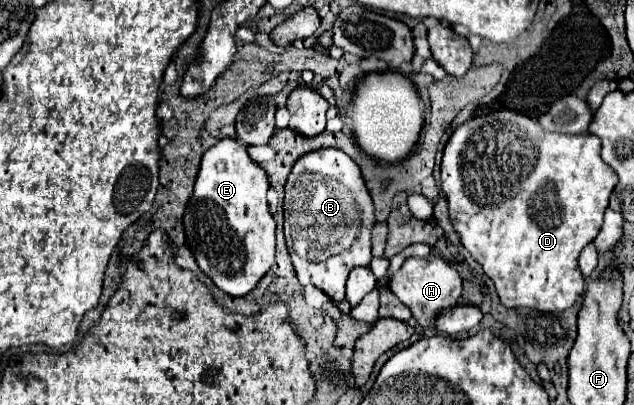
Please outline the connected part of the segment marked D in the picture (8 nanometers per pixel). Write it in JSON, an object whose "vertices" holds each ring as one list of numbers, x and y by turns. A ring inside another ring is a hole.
{"vertices":[[501,110,501,112,495,112,495,114,487,114,487,116,477,116,477,118,467,120,459,128,455,128,453,134,449,136,447,144,445,144,443,160,441,160,441,190,447,194,451,222,455,226,457,234,461,236,461,244,483,266,485,274,495,282,501,304,507,306,507,308,527,306,527,308,535,308,535,310,541,310,541,312,561,312,565,308,571,308,581,298,581,294,585,290,585,278,579,270,577,258,579,258,579,252,583,250,583,246,593,242,593,238,597,236,597,232,601,228,603,212,609,204,609,196,611,196,615,184,617,184,617,174,601,160,601,140,597,136,593,136,593,134,547,132,547,130,541,128,541,124,535,118,529,118,529,116,513,112,513,110],[489,124,493,124,493,134,495,134,493,142,487,142,487,138,481,136,483,126,489,126]]}

